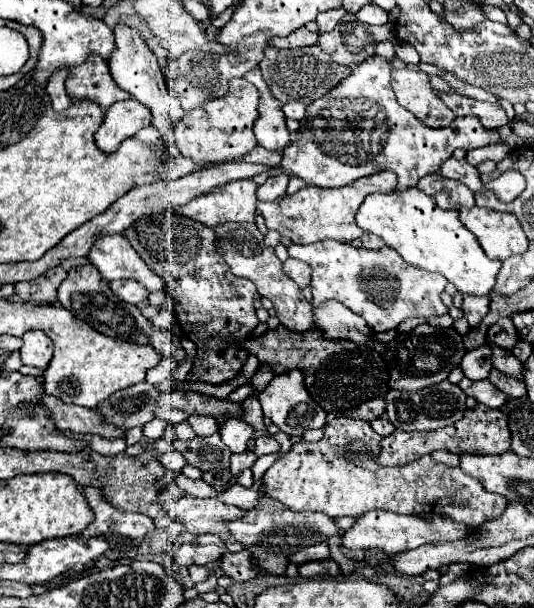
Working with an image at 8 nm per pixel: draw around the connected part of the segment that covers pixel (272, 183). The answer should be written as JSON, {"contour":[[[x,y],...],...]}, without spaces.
{"contour":[[[279,173],[275,177],[269,177],[263,185],[259,185],[257,197],[261,201],[275,201],[277,197],[283,197],[285,189],[287,189],[287,181],[289,181],[287,173]]]}

